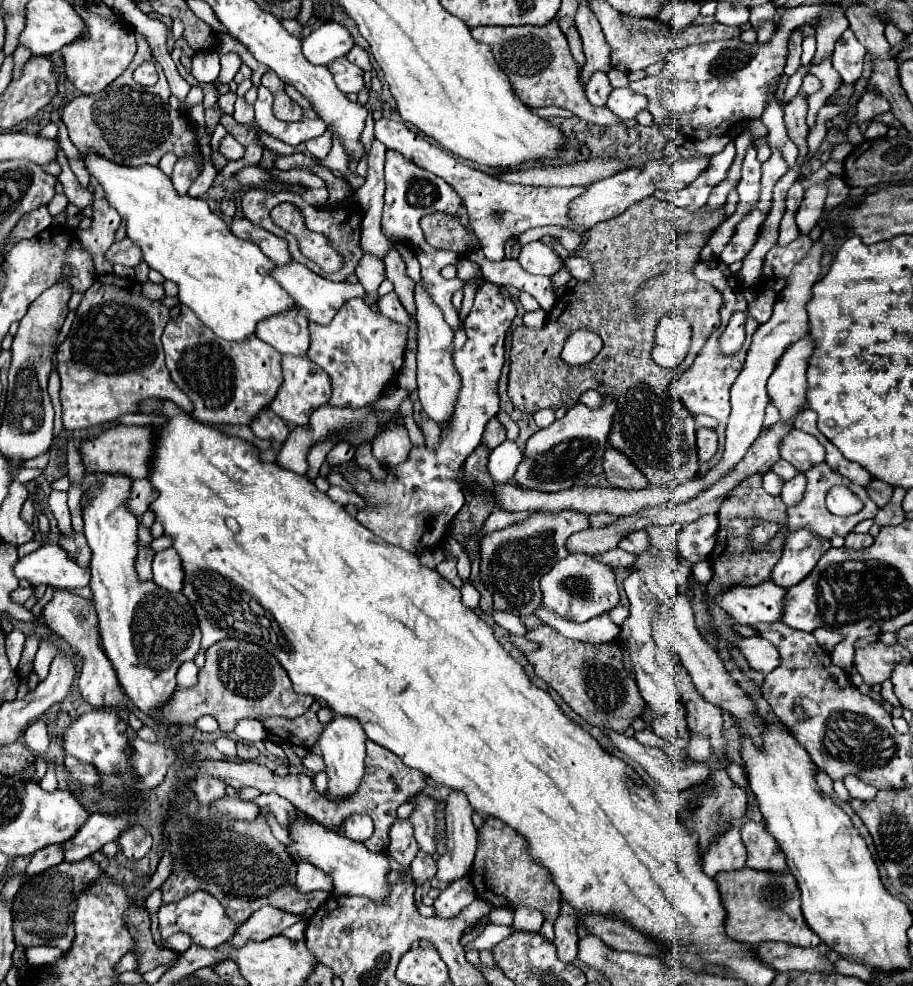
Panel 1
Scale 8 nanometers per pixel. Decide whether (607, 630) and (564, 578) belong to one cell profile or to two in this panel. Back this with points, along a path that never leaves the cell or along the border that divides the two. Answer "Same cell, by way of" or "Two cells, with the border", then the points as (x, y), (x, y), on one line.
Two cells, with the border (542, 605), (545, 605), (545, 608), (549, 610), (554, 610), (560, 617), (565, 616), (565, 618), (576, 623), (585, 623), (597, 616), (608, 613)

